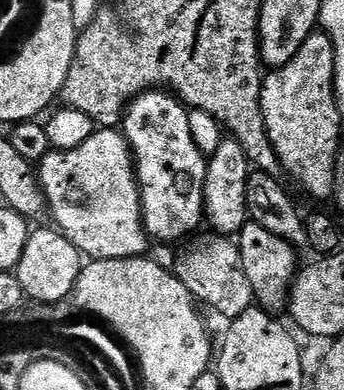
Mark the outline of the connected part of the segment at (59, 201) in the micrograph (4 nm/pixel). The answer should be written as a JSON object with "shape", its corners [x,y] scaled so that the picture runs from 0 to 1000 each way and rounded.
{"shape":[[[343,338],[276,341],[244,356],[233,372],[209,369],[180,387],[140,390],[125,426],[110,426],[108,451],[137,500],[142,541],[160,551],[157,574],[169,579],[186,608],[198,608],[230,636],[244,662],[302,669],[305,664],[363,664],[366,659],[413,659],[430,646],[433,600],[410,564],[410,536],[401,523],[381,526],[369,505],[395,503],[390,472],[358,456],[358,382],[363,362]]]}

